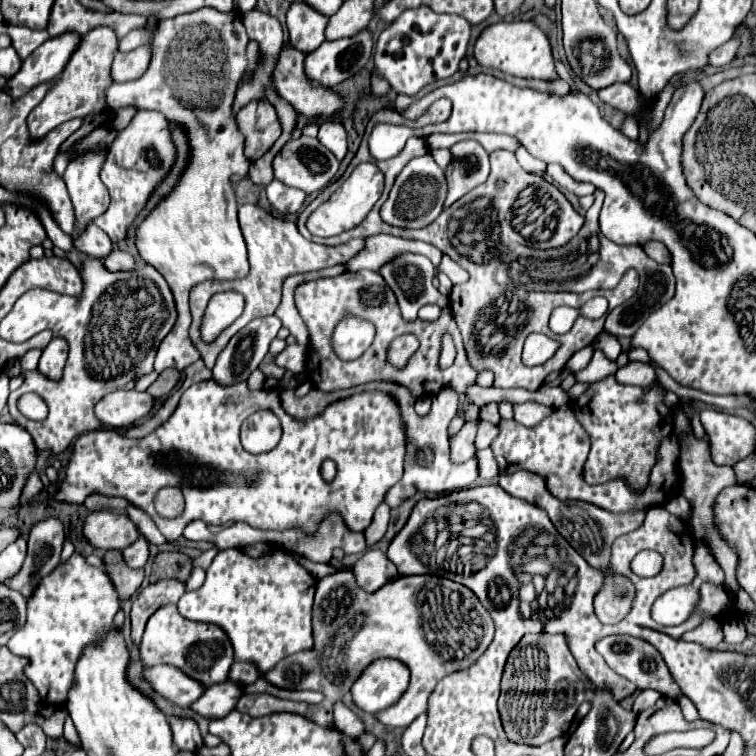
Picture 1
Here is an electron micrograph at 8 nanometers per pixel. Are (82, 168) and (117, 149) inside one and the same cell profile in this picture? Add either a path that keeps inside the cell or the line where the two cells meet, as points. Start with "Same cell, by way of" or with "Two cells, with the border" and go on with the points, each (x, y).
Two cells, with the border (93, 223), (98, 216), (106, 212), (111, 200), (108, 189), (105, 187), (100, 176), (107, 154), (106, 150)

